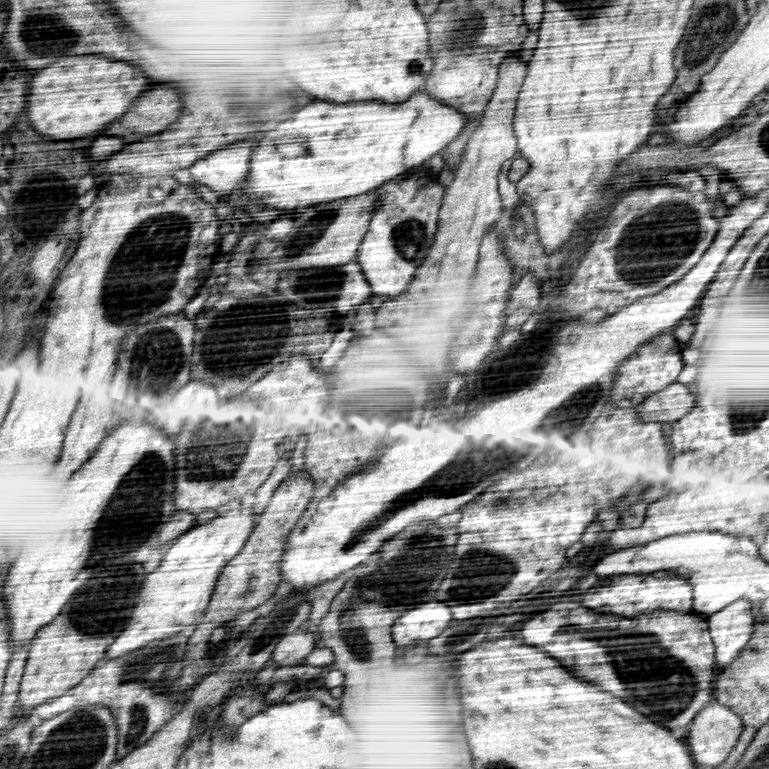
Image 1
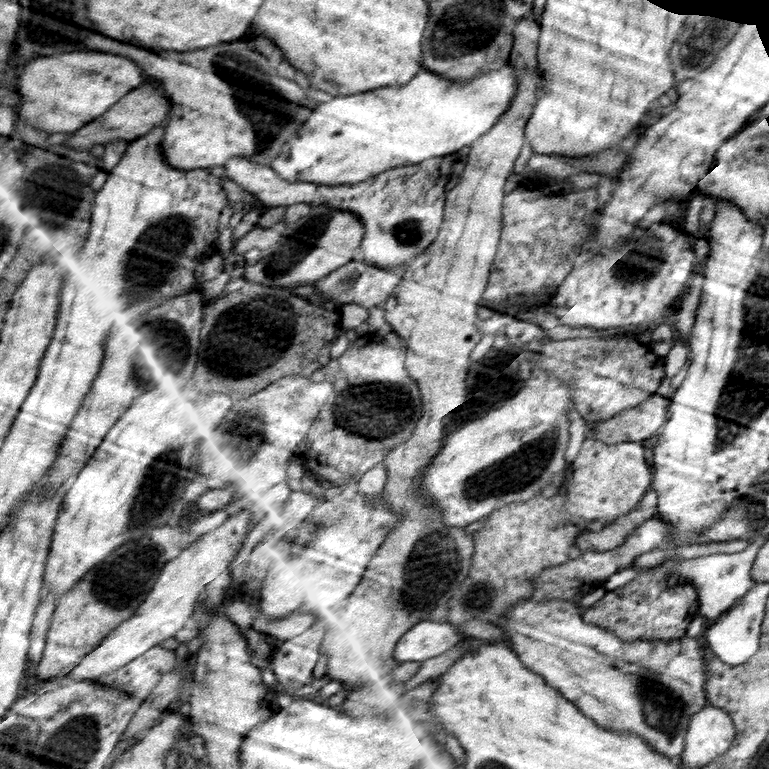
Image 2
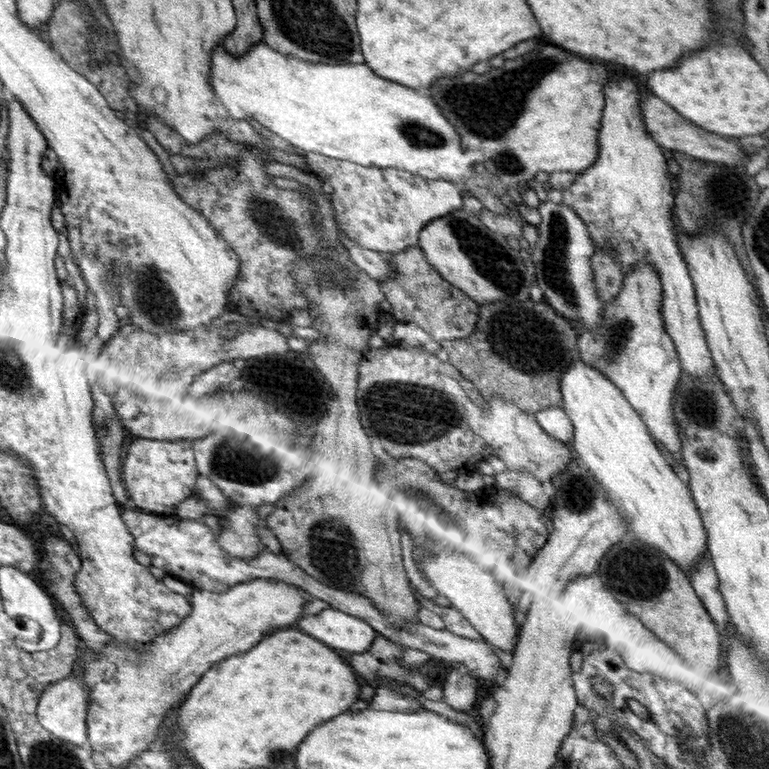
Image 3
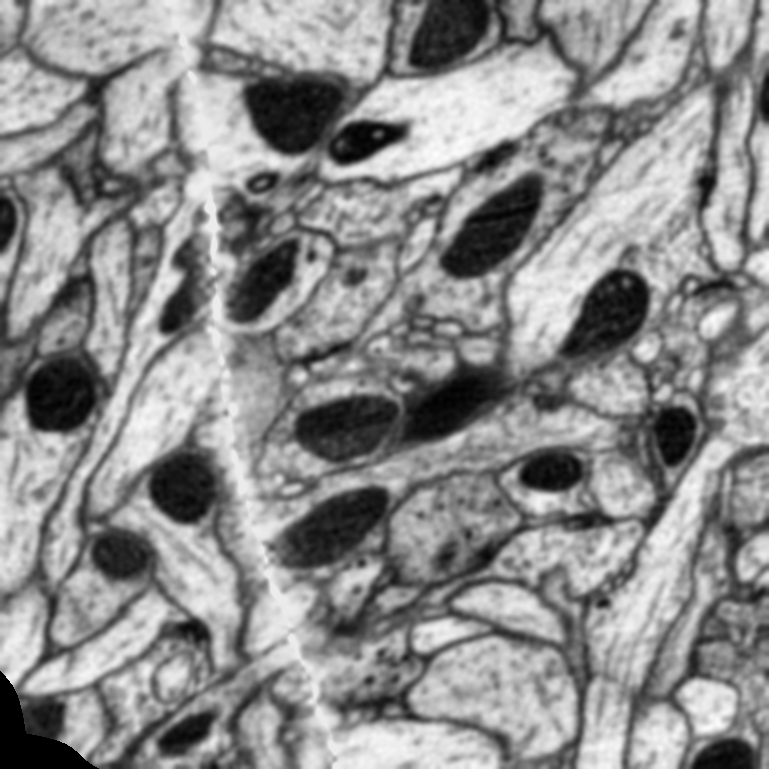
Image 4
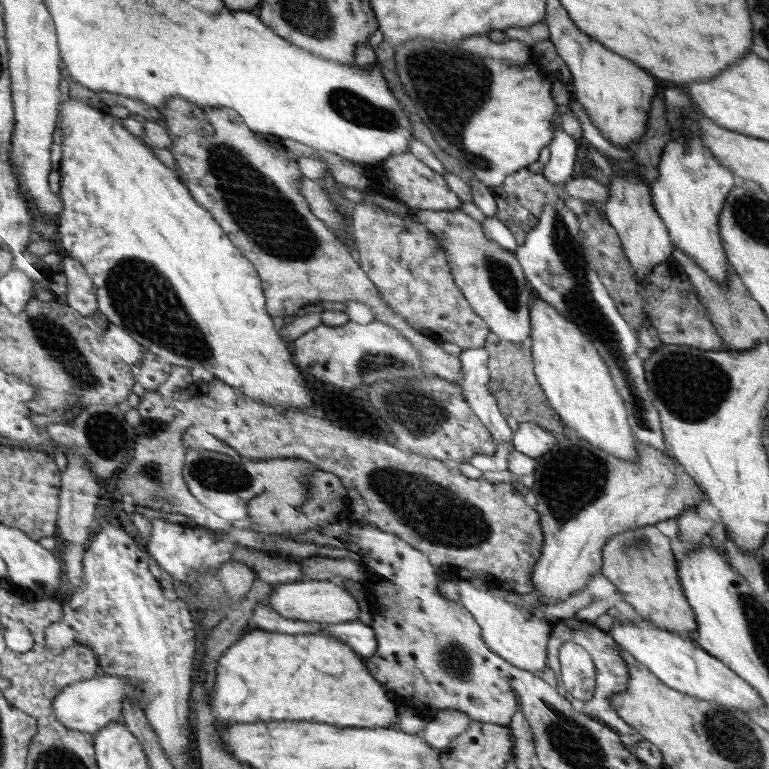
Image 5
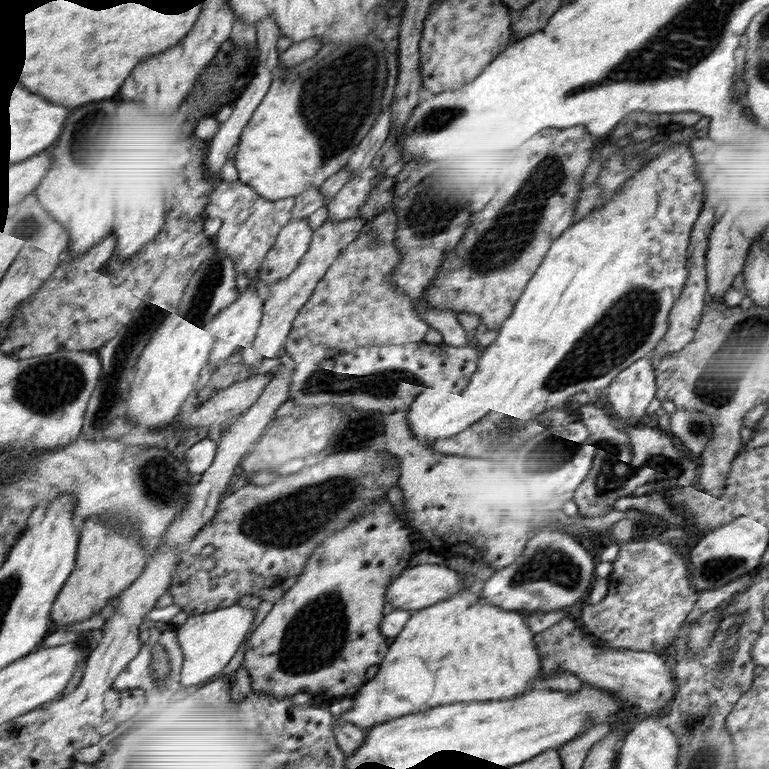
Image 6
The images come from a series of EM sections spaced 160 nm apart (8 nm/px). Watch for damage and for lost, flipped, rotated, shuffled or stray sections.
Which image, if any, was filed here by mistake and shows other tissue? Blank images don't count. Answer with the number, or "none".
none

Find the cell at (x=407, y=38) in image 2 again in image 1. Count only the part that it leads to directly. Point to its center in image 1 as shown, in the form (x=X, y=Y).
(x=365, y=42)

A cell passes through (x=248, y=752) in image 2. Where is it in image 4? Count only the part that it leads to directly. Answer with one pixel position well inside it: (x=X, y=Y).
(x=390, y=764)

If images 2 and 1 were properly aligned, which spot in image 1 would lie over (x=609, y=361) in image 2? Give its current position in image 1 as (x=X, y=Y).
(x=624, y=348)

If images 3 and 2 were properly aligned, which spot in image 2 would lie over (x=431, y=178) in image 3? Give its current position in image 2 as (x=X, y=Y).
(x=344, y=178)

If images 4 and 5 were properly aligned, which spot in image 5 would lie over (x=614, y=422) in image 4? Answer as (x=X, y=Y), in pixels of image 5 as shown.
(x=169, y=425)

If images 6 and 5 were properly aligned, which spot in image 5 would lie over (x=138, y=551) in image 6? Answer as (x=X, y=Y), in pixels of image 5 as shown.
(x=600, y=546)

